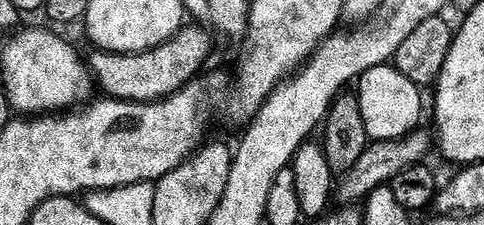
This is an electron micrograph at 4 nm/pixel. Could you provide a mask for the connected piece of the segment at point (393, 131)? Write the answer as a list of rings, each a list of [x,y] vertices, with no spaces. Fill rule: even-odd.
[[[393,65],[374,67],[359,76],[357,80],[361,118],[365,125],[368,140],[376,143],[388,143],[394,139],[403,139],[420,126],[419,118],[423,115],[424,92],[405,73]]]

